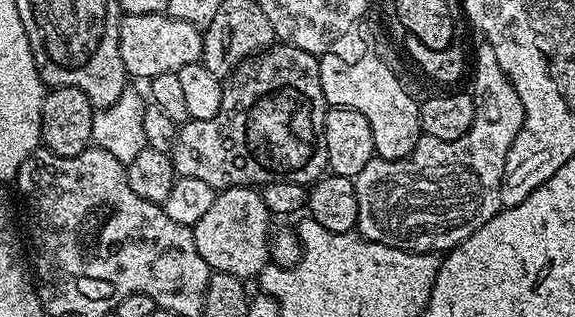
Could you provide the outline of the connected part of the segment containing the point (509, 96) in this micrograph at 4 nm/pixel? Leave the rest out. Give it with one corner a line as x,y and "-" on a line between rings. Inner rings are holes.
486,43
481,44
476,53
476,70
472,73
470,92
474,103
474,123
462,139
443,141
421,136
416,142
416,150
409,157
391,161
375,156
354,178
358,195
356,229
365,241
377,241
411,253
440,255
474,235
482,223
494,219
494,215
500,212
500,180
506,167
506,155
514,139
518,139
518,131
522,131
524,108
512,80
502,71
494,51

